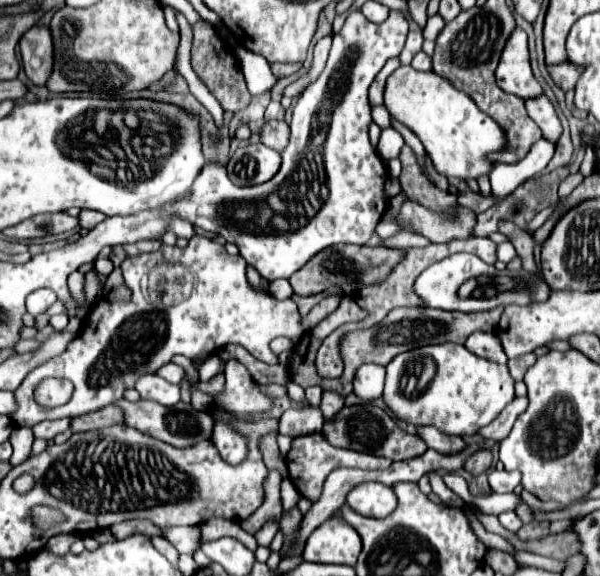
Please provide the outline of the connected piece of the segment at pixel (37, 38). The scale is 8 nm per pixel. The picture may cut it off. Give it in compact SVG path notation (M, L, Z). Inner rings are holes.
M43 26L29 28L21 36L19 46L21 46L23 66L29 80L45 86L53 68L53 42L51 42L49 28Z

